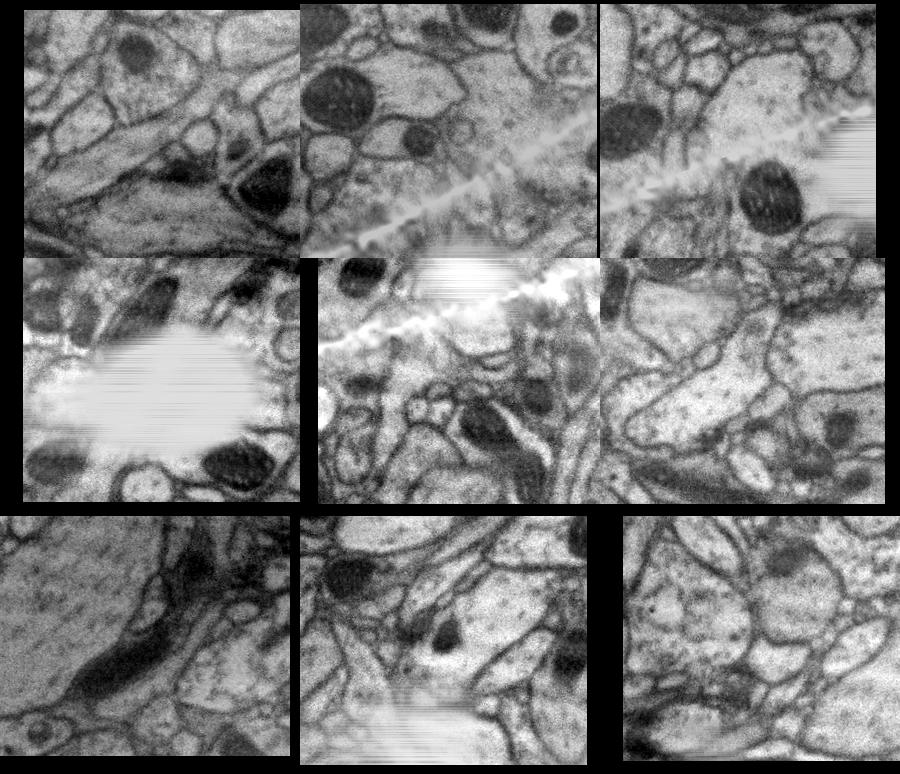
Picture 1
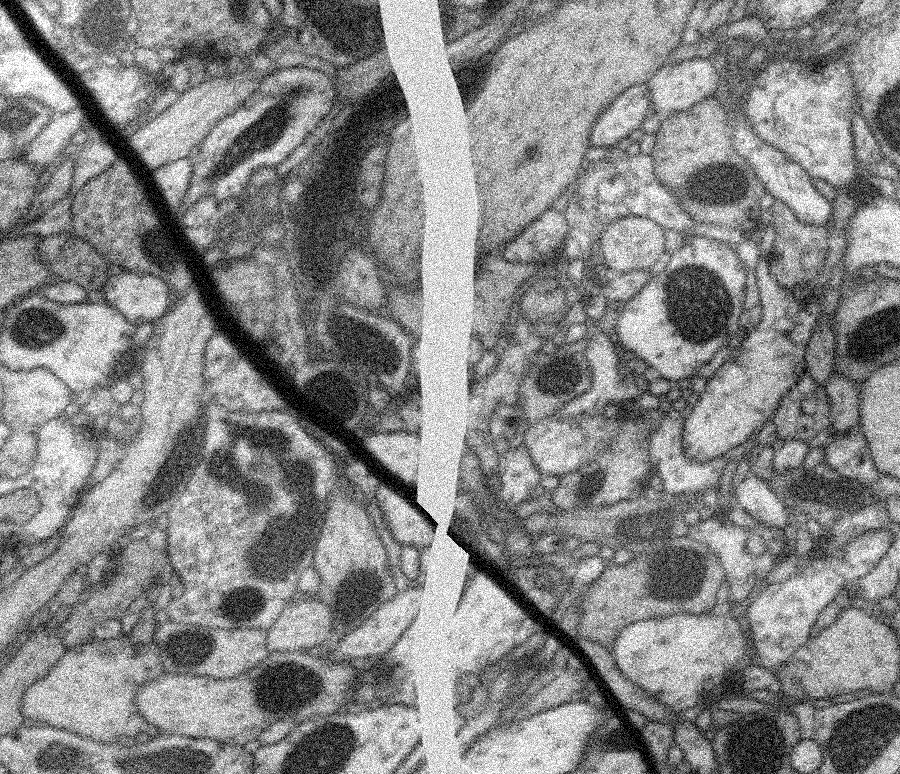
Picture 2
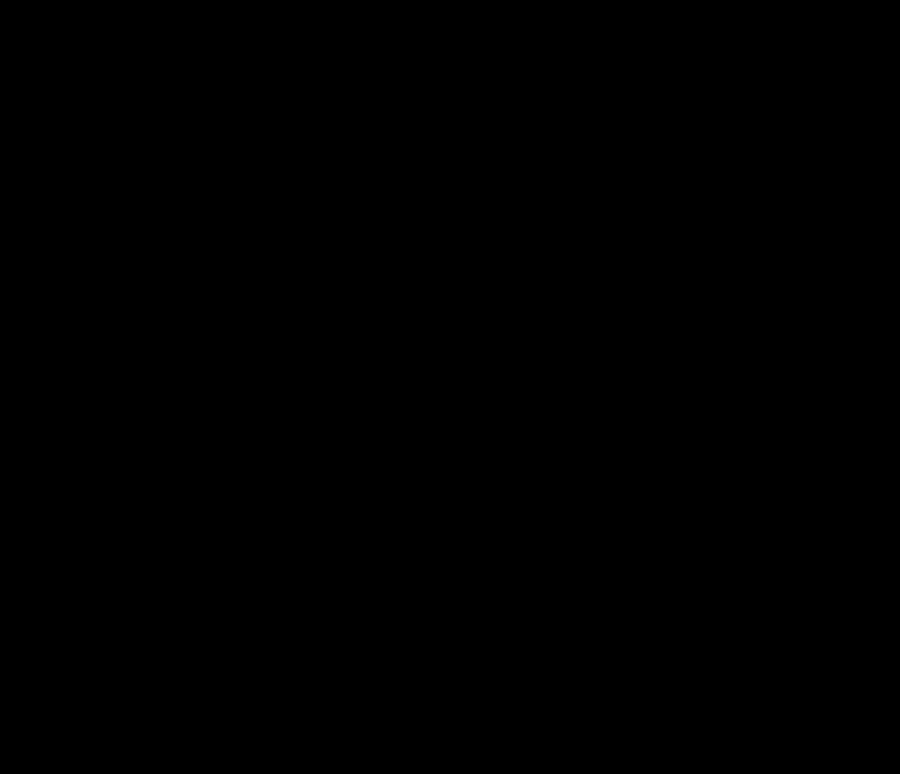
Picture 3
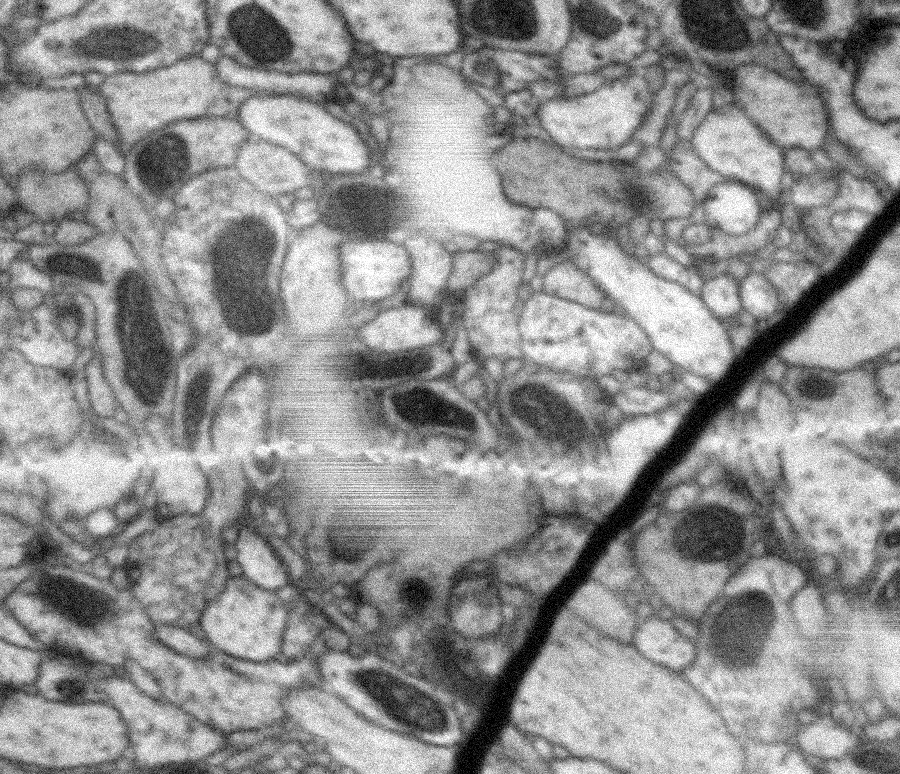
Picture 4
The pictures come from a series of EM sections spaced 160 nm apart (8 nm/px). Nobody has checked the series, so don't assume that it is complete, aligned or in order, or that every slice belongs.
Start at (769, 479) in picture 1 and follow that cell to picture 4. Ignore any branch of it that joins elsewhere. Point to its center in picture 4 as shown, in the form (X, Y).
(720, 295)

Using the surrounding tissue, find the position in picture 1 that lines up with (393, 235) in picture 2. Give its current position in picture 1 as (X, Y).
(129, 538)

